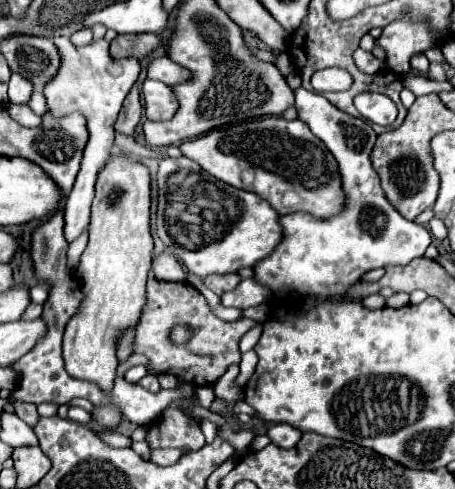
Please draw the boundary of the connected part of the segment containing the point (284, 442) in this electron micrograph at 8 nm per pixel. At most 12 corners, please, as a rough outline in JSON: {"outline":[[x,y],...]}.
{"outline":[[288,423],[268,429],[274,445],[290,449],[300,441],[302,431]]}

